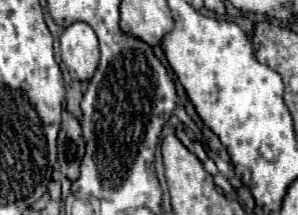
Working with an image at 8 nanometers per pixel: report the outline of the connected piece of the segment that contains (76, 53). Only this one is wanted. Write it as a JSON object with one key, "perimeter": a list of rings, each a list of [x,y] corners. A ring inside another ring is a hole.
{"perimeter":[[[73,23],[61,35],[61,59],[73,79],[87,81],[99,65],[99,41],[87,23]]]}

